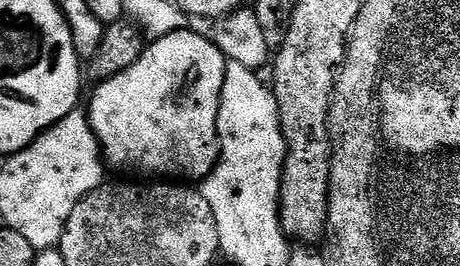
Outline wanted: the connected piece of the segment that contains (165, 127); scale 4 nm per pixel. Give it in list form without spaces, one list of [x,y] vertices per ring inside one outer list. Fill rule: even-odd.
[[[188,28],[152,39],[127,72],[119,72],[119,76],[111,76],[96,87],[87,105],[89,123],[101,144],[104,161],[112,169],[114,166],[122,170],[122,175],[150,174],[153,180],[203,180],[217,167],[221,156],[217,121],[227,59],[212,37],[204,38],[194,30]]]

